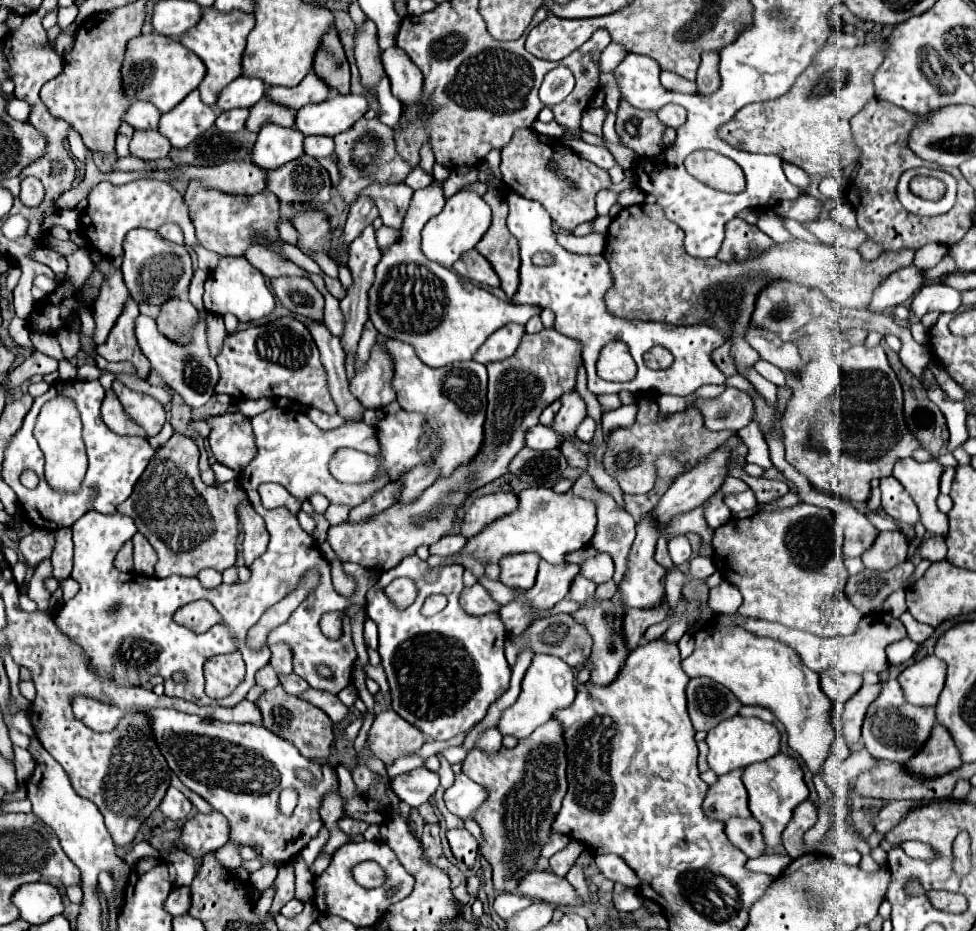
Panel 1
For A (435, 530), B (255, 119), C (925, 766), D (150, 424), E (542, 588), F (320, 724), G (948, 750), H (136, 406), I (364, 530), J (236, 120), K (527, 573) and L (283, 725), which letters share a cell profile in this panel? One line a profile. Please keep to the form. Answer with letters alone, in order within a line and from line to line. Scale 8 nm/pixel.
A I
B
C G
D H
E
F L
J
K

